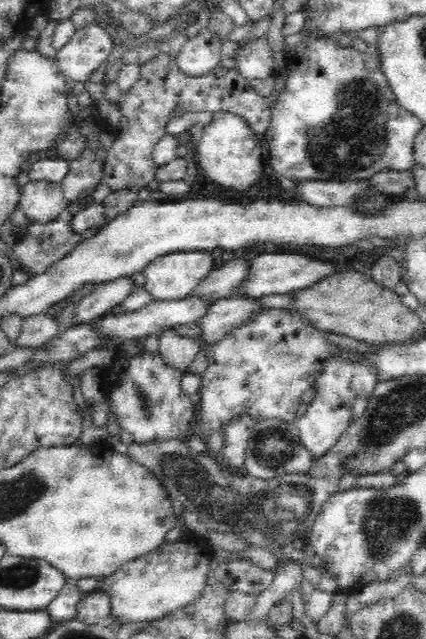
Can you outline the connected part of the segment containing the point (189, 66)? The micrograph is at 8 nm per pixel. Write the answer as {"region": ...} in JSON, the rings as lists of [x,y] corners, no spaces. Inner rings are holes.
{"region":[[[202,29],[191,38],[186,37],[174,55],[180,73],[196,76],[207,73],[219,64],[220,39],[210,29]]]}

